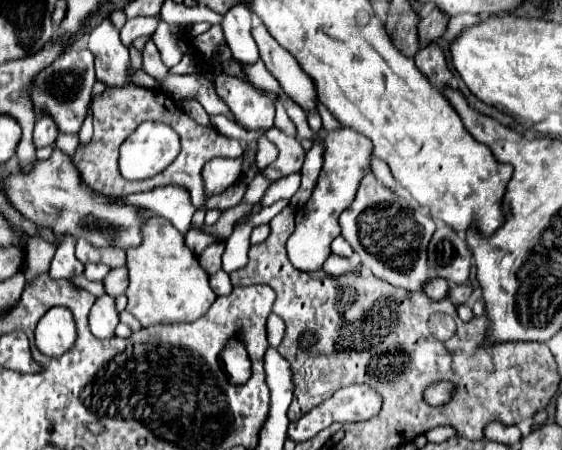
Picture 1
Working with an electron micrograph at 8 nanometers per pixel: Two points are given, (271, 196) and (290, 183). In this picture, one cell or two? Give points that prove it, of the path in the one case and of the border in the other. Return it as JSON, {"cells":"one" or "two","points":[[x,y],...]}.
{"cells":"one","points":[[280,191]]}

